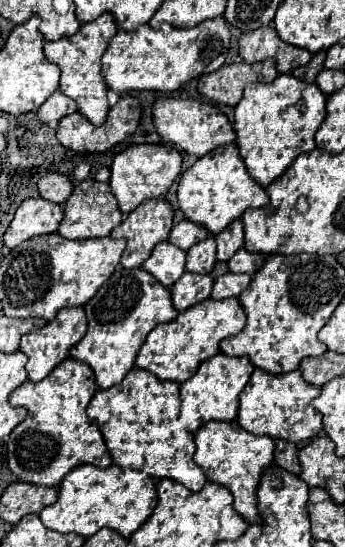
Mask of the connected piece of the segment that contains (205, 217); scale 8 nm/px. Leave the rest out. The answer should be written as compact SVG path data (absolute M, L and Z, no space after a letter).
M235 145L213 149L209 155L197 159L195 165L183 173L177 189L177 199L185 219L203 225L211 235L221 233L229 223L239 219L245 209L265 207L269 203L265 189L249 177Z

